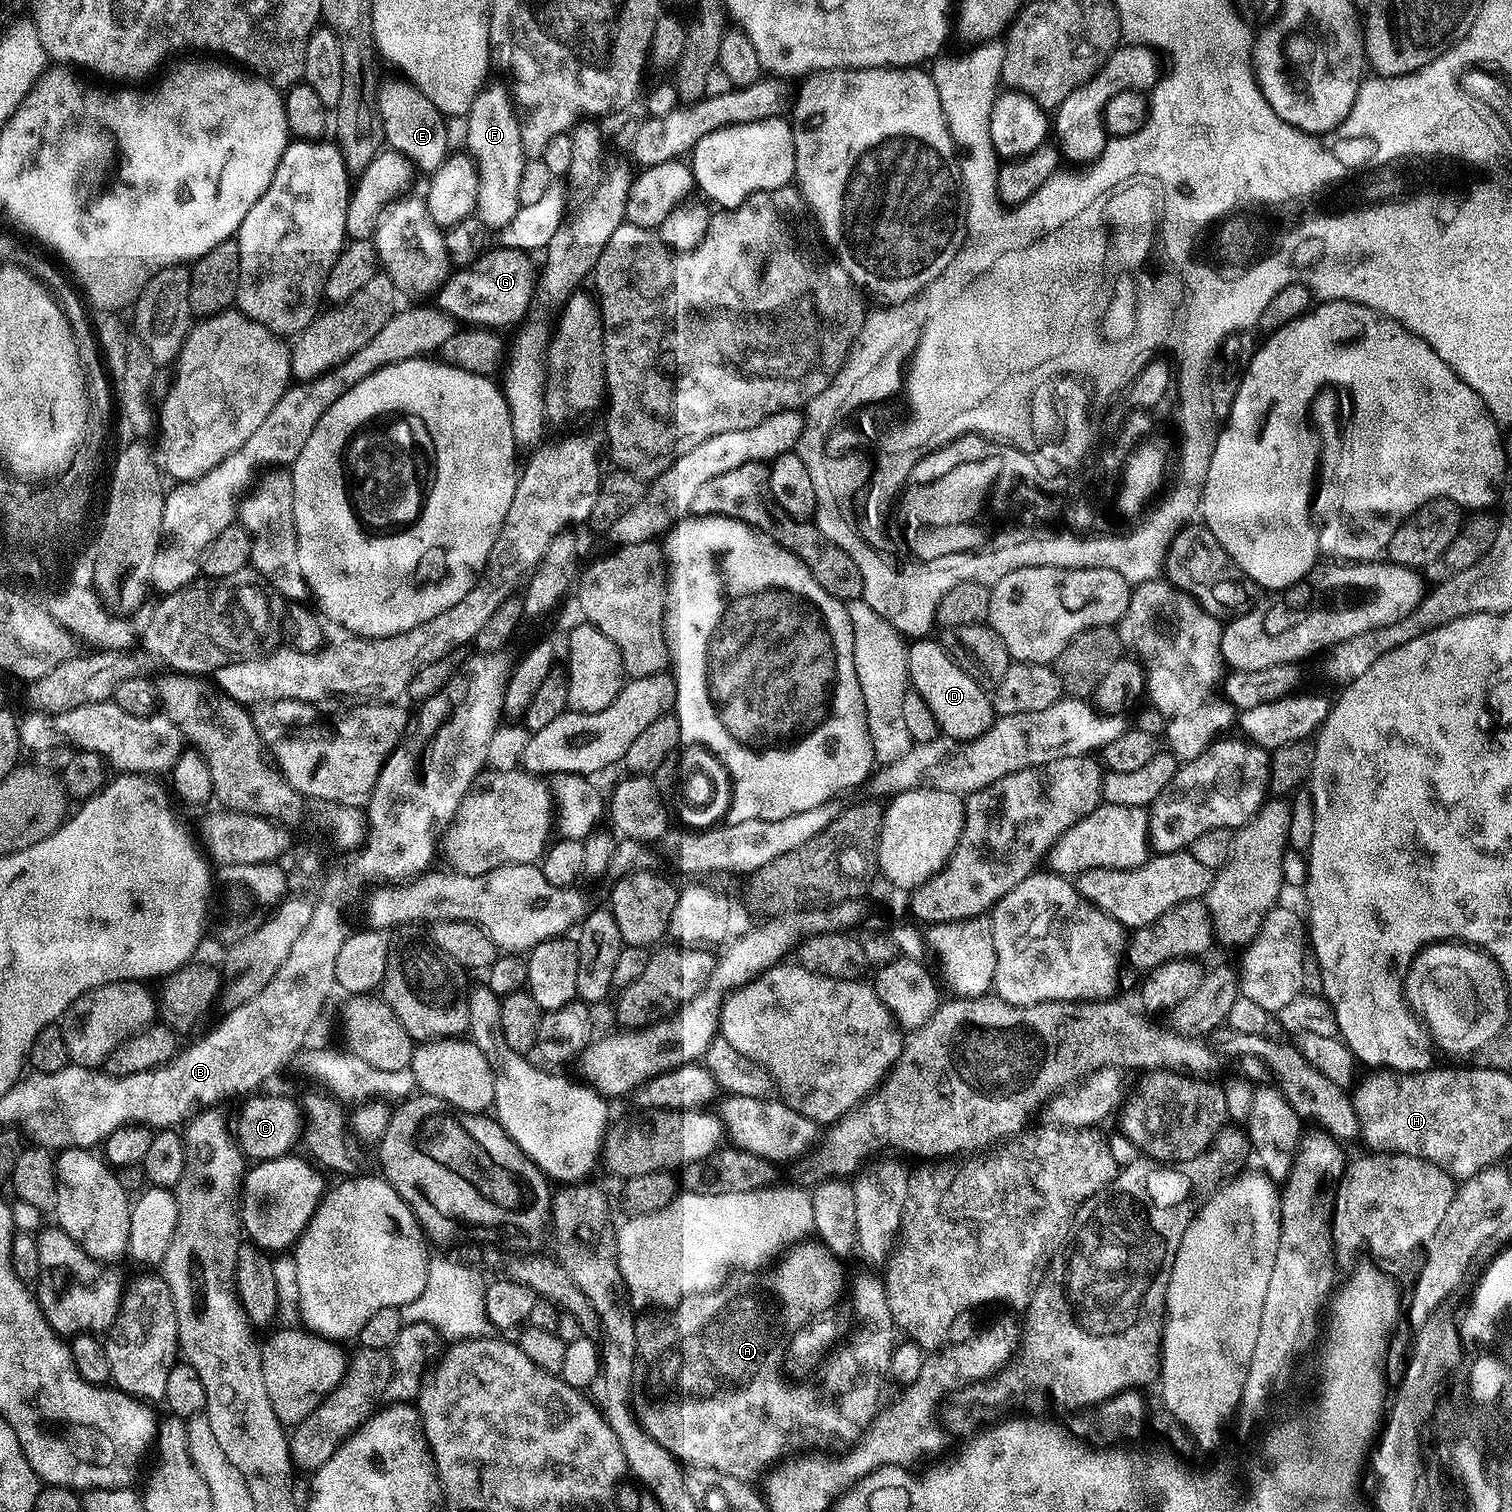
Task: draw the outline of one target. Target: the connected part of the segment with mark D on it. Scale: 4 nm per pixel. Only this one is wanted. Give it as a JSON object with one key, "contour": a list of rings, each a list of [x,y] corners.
{"contour":[[[916,638],[907,645],[911,691],[917,692],[922,702],[930,706],[943,735],[951,740],[974,740],[987,731],[994,719],[989,693],[948,657],[939,639],[932,639]]]}

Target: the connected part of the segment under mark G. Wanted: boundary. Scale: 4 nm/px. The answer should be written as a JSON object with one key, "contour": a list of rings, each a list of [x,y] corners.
{"contour":[[[502,247],[494,250],[485,251],[472,265],[449,275],[434,296],[439,311],[457,322],[465,320],[465,325],[487,326],[493,330],[504,330],[507,324],[519,325],[529,315],[528,303],[533,303],[538,283],[537,269],[532,269],[528,261],[531,260],[529,253]]]}

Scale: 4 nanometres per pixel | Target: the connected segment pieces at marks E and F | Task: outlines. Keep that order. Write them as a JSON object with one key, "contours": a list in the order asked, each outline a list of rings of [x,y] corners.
{"contours":[[[[388,80],[379,85],[377,94],[376,94],[376,108],[380,112],[380,121],[382,122],[382,126],[384,127],[384,138],[389,149],[394,151],[398,151],[402,153],[405,158],[412,163],[413,167],[416,170],[419,170],[421,173],[422,171],[425,174],[431,174],[438,170],[438,166],[442,166],[442,162],[447,160],[450,155],[450,149],[448,149],[448,124],[449,121],[446,119],[443,112],[438,110],[438,106],[434,106],[434,102],[430,102],[430,98],[426,98],[417,88],[412,87],[411,83],[408,82],[399,82],[400,84],[395,84],[394,81]]],[[[485,83],[470,106],[466,123],[468,123],[468,148],[476,169],[480,174],[478,202],[475,215],[480,217],[485,229],[499,230],[505,228],[518,214],[520,199],[518,186],[522,183],[522,170],[526,153],[522,142],[521,119],[513,101],[509,85]]]]}

